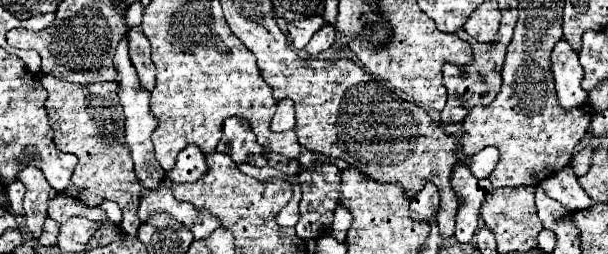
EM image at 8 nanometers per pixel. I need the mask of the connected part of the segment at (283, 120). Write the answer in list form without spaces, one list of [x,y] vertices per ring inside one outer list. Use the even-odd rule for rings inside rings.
[[[282,99],[282,101],[278,101],[276,107],[278,109],[276,109],[274,117],[272,117],[270,129],[272,131],[288,131],[288,129],[292,129],[296,125],[293,101],[291,99]]]

